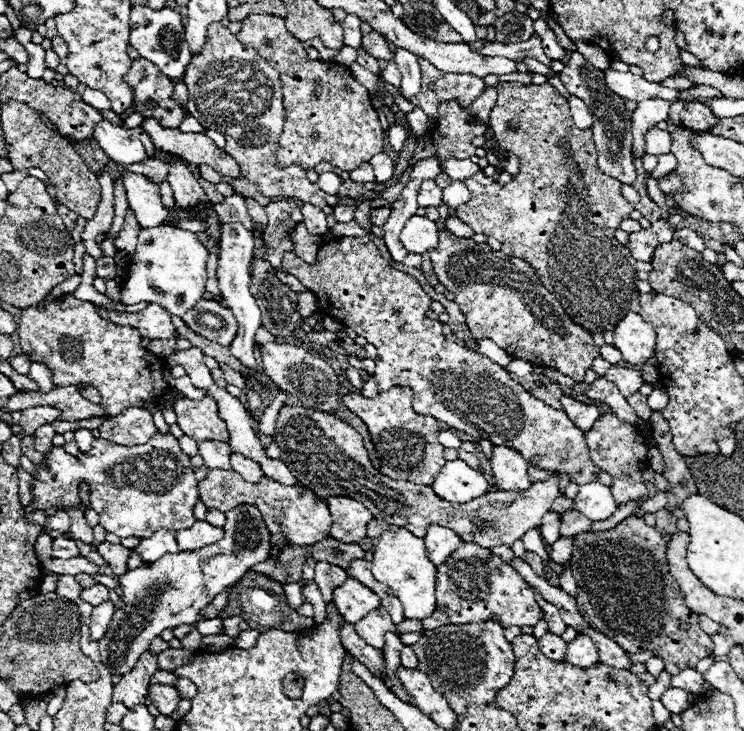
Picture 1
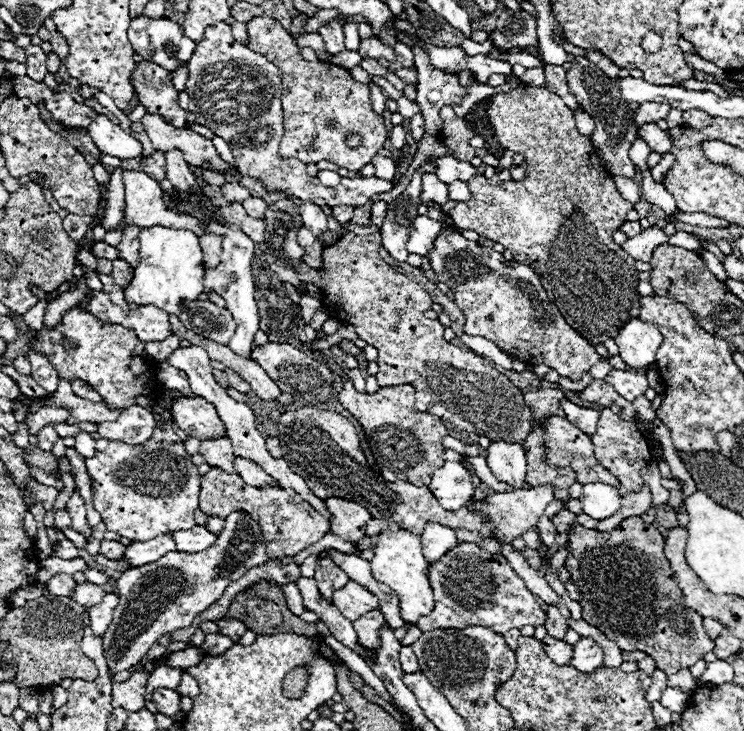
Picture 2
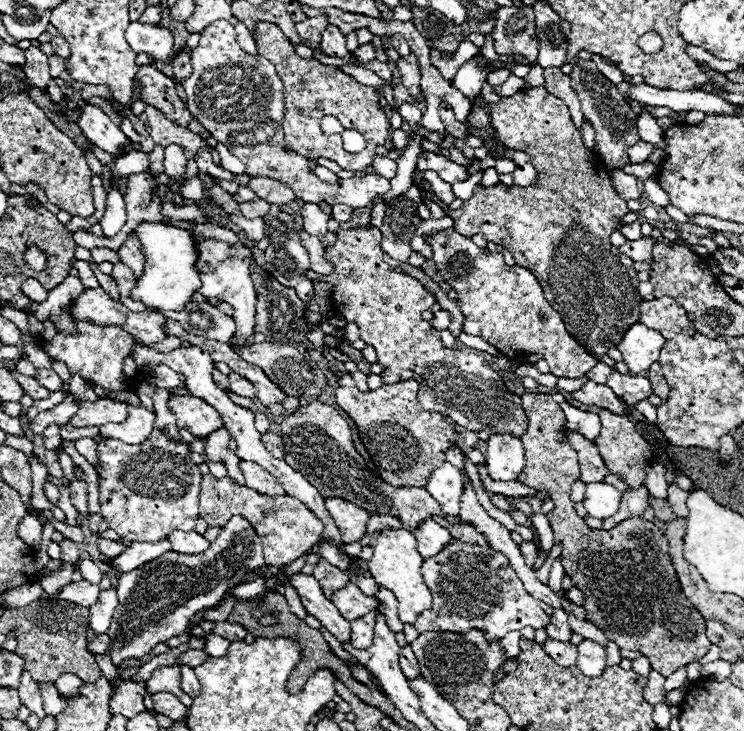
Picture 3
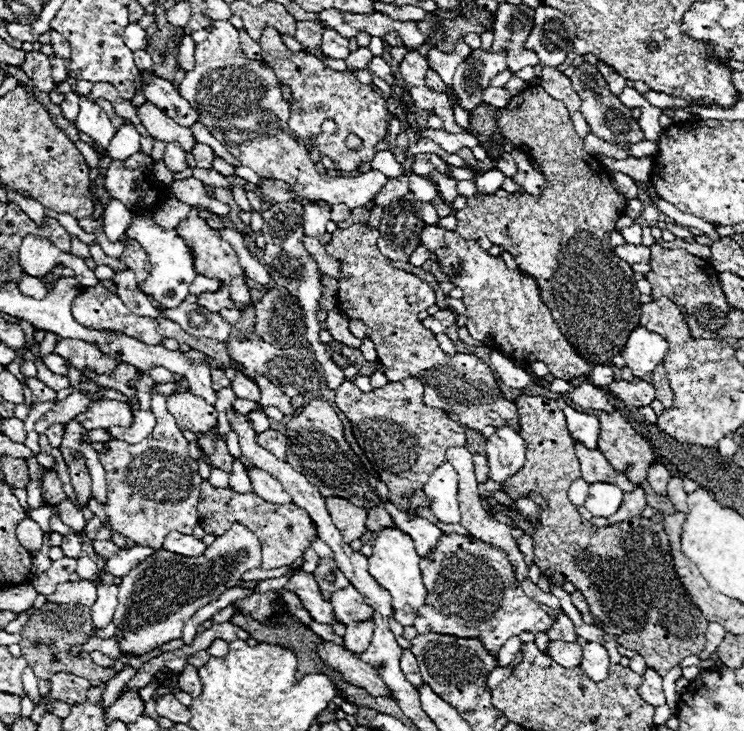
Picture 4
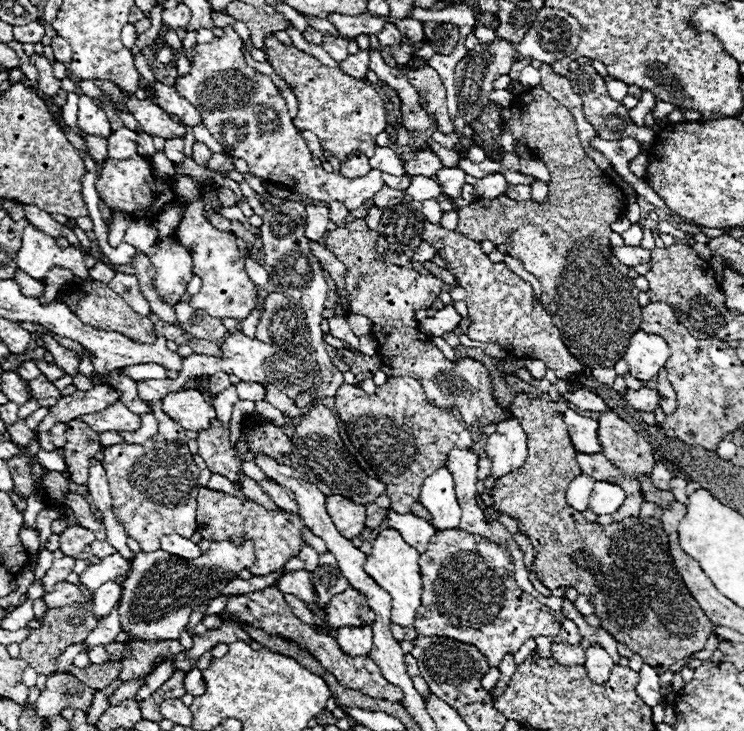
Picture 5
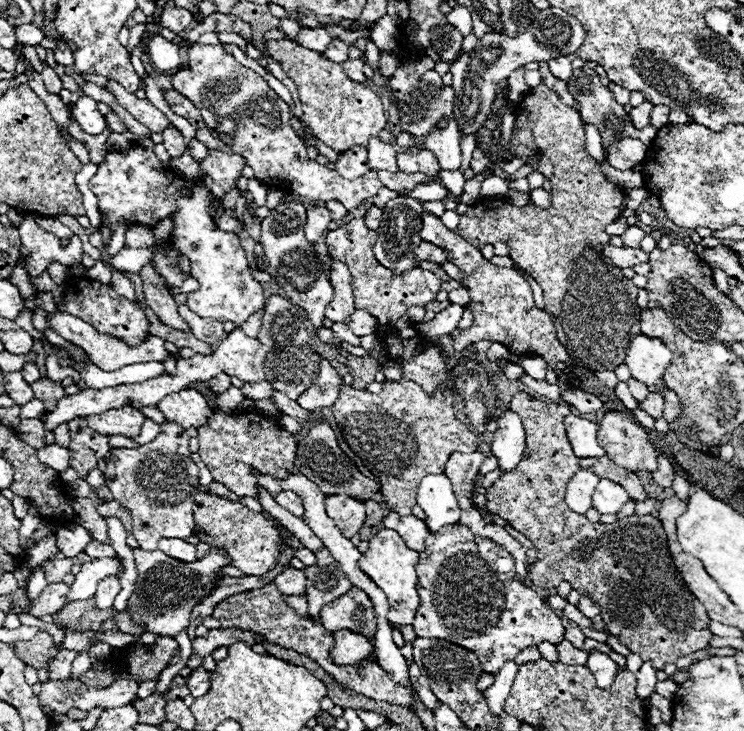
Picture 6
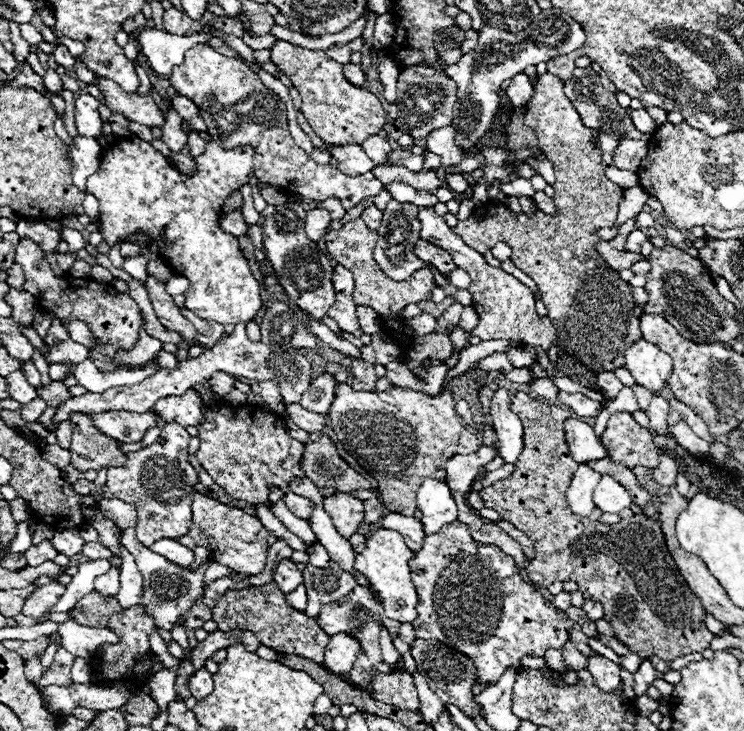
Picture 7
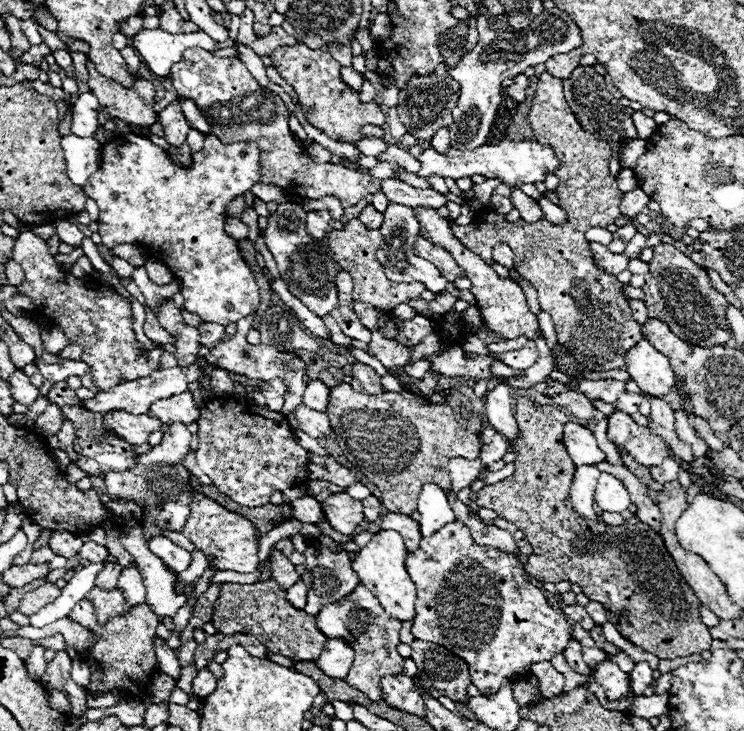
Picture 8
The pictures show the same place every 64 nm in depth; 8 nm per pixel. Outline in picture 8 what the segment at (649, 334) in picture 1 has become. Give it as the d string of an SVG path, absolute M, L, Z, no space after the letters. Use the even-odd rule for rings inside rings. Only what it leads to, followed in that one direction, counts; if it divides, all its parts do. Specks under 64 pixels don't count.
M640 340L626 352L626 372L636 380L640 390L650 396L664 396L674 386L670 360L648 340Z

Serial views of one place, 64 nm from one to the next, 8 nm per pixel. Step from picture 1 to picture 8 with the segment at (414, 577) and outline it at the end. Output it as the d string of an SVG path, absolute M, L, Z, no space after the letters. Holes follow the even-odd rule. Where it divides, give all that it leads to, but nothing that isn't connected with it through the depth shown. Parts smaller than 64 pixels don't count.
M380 530L352 560L352 568L358 574L360 584L366 586L370 592L374 592L374 596L378 598L378 602L382 604L382 608L390 618L396 618L400 622L414 620L416 616L416 610L414 610L416 586L406 572L406 556L408 556L408 550L404 546L402 536L394 530Z

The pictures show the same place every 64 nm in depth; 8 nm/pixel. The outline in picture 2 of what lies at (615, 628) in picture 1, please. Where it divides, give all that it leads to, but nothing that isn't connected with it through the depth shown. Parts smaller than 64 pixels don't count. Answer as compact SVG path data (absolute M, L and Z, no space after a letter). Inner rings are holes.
M630 516L612 532L586 530L582 526L574 526L570 530L568 540L568 560L566 568L580 590L580 606L584 608L584 620L594 624L602 634L614 640L626 652L646 652L652 656L660 670L668 676L676 674L682 668L694 666L708 652L714 650L714 642L702 628L702 616L688 608L682 600L682 590L678 588L668 558L664 556L664 536L656 526L642 522L640 516Z

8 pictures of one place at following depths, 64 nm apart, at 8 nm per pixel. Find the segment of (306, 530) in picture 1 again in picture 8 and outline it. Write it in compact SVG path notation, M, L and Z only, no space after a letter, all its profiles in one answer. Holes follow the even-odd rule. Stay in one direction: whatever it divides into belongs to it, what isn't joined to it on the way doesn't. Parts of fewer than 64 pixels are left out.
M194 492L192 504L190 504L190 520L186 522L186 528L182 530L186 538L190 538L196 546L196 550L202 550L212 566L218 570L234 570L234 572L254 572L260 564L258 558L258 542L256 538L256 526L246 520L244 516L226 510L212 498Z

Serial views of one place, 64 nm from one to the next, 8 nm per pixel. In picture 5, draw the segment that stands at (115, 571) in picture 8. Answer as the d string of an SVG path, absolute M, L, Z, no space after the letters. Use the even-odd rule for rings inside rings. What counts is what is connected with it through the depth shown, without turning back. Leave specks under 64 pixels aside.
M110 580L106 584L102 584L96 592L94 592L94 616L96 620L104 620L112 608L118 604L120 598L120 584Z

